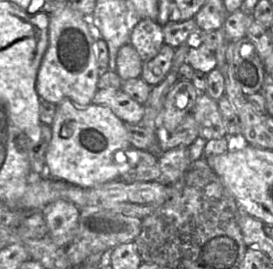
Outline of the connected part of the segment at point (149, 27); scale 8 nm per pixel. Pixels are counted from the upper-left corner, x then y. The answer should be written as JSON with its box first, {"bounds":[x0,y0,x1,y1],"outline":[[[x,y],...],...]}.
{"bounds":[130,19,164,63],"outline":[[[136,19],[130,33],[130,44],[143,63],[156,57],[164,45],[163,26],[151,19]]]}

